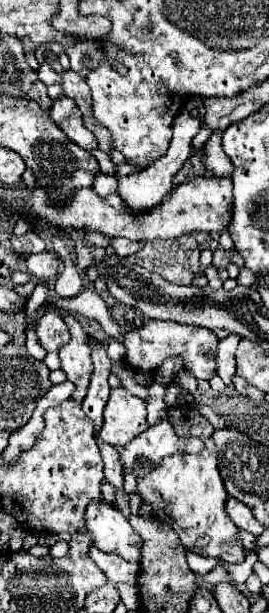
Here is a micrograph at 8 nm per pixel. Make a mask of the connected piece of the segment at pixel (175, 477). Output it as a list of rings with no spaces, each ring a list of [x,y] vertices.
[[[196,406],[168,408],[168,420],[178,436],[194,436],[190,428],[198,428],[200,434],[196,436],[204,440],[206,448],[200,454],[174,454],[170,458],[162,458],[162,462],[158,462],[158,466],[150,474],[146,474],[146,478],[138,478],[138,496],[154,508],[156,520],[166,522],[178,532],[180,542],[186,550],[200,556],[218,558],[226,564],[244,562],[246,550],[238,540],[238,526],[230,520],[224,510],[228,494],[222,486],[222,478],[216,464],[218,448],[210,438],[214,428],[208,424],[206,418],[198,414]]]

